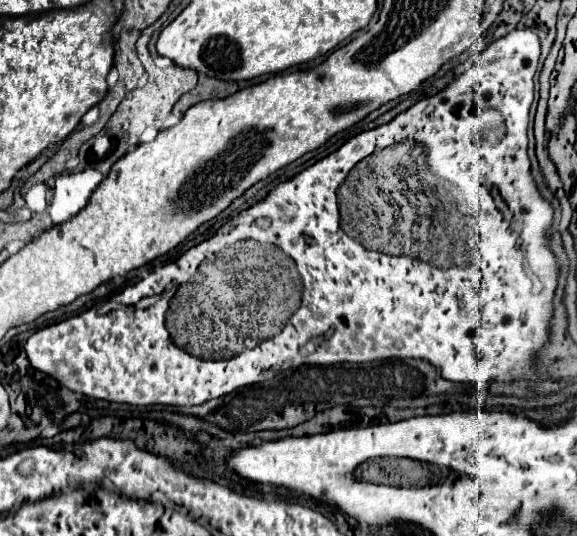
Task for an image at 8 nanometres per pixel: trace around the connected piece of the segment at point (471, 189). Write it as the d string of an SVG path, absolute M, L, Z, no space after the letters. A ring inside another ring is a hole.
M515 30L495 40L481 58L475 58L473 66L443 92L417 102L385 126L357 134L295 178L281 182L265 200L231 218L213 238L191 248L170 264L146 270L137 284L127 286L111 298L125 308L111 308L103 314L97 304L79 316L31 334L25 342L31 366L53 376L73 392L133 406L195 406L237 388L271 380L277 372L287 368L393 358L431 362L441 378L473 385L478 392L488 390L491 380L503 384L525 380L531 386L545 380L547 374L537 368L537 360L549 342L559 262L549 246L553 206L541 196L531 176L531 160L527 154L527 122L539 54L541 44L535 32ZM489 110L499 112L503 122L499 128L489 126L487 118L483 118ZM397 140L415 140L425 146L427 166L437 176L455 184L453 196L471 216L473 224L469 224L469 230L473 230L475 244L481 244L481 254L477 254L473 266L441 270L415 258L371 252L341 230L337 188L357 162L377 150L393 146ZM143 298L157 300L147 308L139 308L137 304Z

